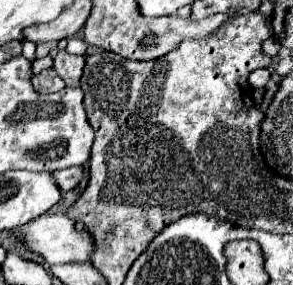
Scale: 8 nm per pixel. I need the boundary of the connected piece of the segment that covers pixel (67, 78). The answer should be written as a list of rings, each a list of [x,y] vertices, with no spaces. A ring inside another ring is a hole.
[[[66,50],[59,51],[53,62],[53,69],[60,74],[60,78],[70,88],[80,86],[82,66],[84,66],[84,56],[74,56],[74,54],[70,54]]]

